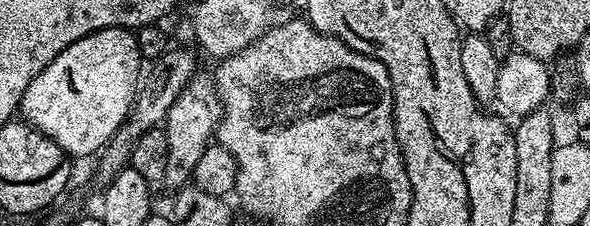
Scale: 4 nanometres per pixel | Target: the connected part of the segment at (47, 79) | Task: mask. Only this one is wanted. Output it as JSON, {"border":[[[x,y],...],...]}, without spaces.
{"border":[[[121,25],[97,29],[76,39],[28,87],[22,96],[21,120],[39,129],[71,158],[97,154],[125,123],[143,76],[138,38]]]}

